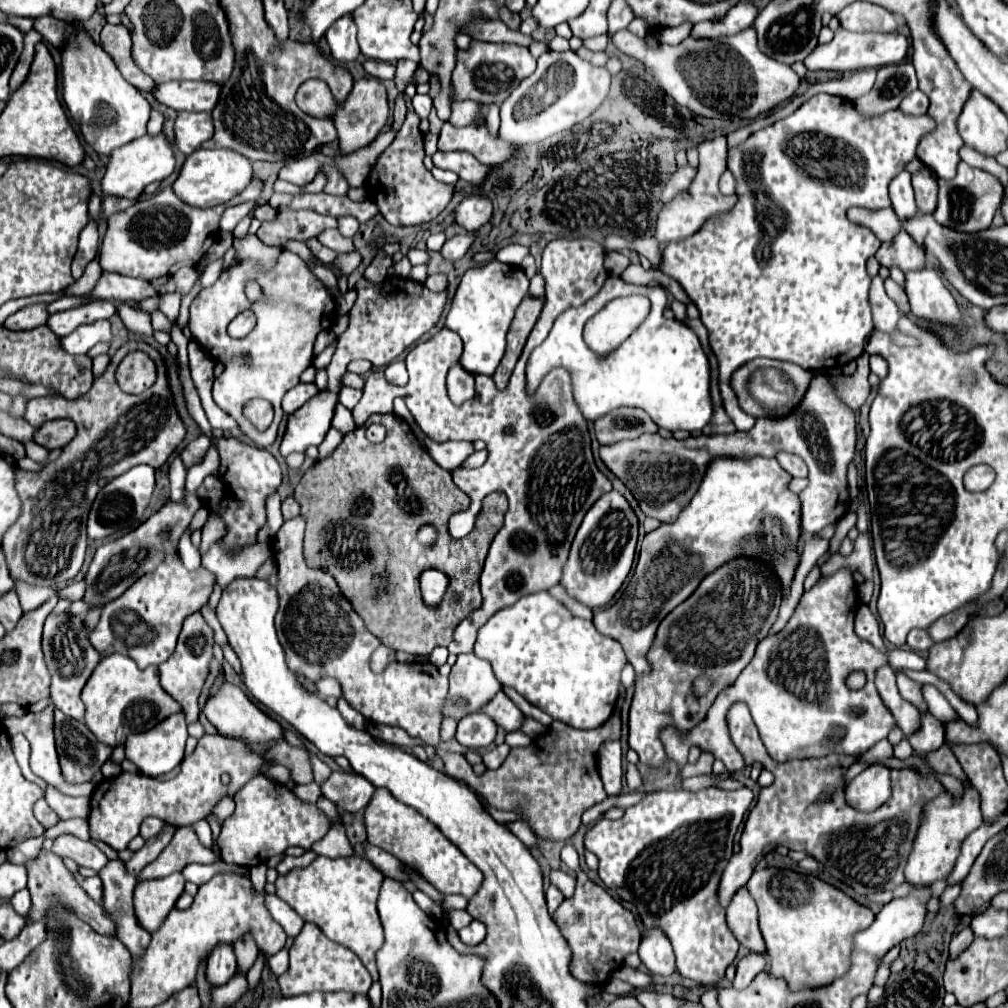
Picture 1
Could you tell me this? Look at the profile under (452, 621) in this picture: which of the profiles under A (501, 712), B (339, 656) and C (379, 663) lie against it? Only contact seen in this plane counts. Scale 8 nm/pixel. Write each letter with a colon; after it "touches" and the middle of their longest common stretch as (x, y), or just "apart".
A: apart
B: touches (336, 582)
C: touches (389, 646)

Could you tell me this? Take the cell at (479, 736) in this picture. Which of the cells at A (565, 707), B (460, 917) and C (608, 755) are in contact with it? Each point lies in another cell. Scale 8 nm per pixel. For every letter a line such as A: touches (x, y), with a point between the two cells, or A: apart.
A: apart
B: apart
C: apart

